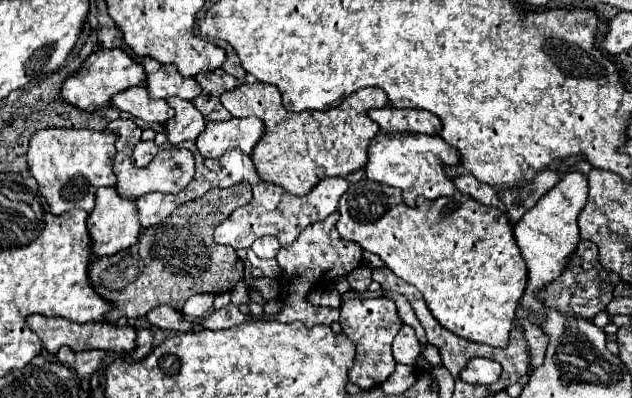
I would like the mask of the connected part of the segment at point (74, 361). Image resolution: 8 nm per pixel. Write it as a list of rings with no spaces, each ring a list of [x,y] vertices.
[[[62,346],[56,354],[58,362],[66,364],[70,370],[74,370],[80,378],[90,378],[96,370],[98,364],[106,358],[104,350],[84,350],[84,352],[72,352],[70,348]]]

